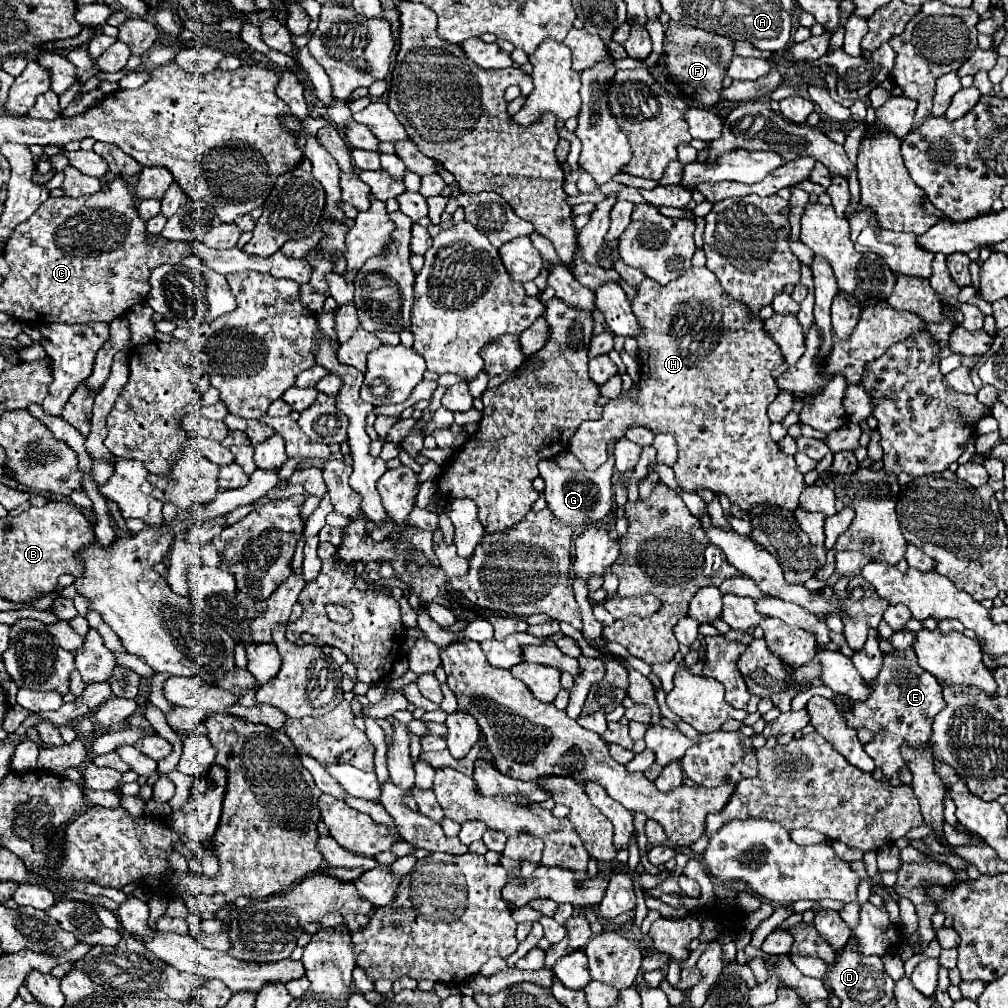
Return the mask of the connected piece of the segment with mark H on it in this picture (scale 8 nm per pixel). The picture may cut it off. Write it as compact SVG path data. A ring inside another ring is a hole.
M691 266L681 278L669 282L667 286L659 286L659 284L653 282L651 278L645 278L645 280L637 286L637 296L633 298L631 308L633 308L633 314L635 314L639 326L643 328L643 334L639 334L639 336L635 338L637 344L639 344L639 348L637 348L637 364L639 364L639 394L637 394L637 400L633 402L633 400L629 398L629 392L625 392L625 390L621 392L619 398L609 400L607 406L603 408L603 416L601 416L599 420L583 422L583 424L577 428L577 432L575 432L575 434L571 436L571 440L569 440L569 452L571 452L577 460L581 460L581 464L583 464L587 470L597 470L597 468L608 459L609 443L612 440L619 441L622 439L630 426L643 426L643 428L647 428L647 430L651 430L651 432L669 432L669 434L675 436L677 446L679 446L679 460L677 460L677 464L673 466L673 470L675 470L677 482L681 484L681 488L683 488L685 492L693 492L697 486L707 488L707 490L713 490L713 492L717 492L717 494L719 494L719 490L723 490L723 494L729 496L731 504L739 506L743 512L747 512L749 508L753 508L753 506L757 506L757 504L763 504L763 502L777 504L777 506L781 506L781 508L785 508L785 510L789 510L789 512L795 512L795 510L799 508L799 494L801 494L803 488L805 488L803 474L797 470L795 458L783 454L781 448L777 446L777 442L773 442L773 438L769 436L771 420L769 420L769 416L767 416L767 406L769 406L769 402L773 402L773 400L777 398L777 394L779 394L779 388L777 388L777 384L775 384L771 372L773 372L773 368L781 366L785 360L783 360L783 354L781 354L777 342L771 338L769 332L765 332L763 320L761 320L759 316L753 316L751 310L749 310L743 302L737 302L735 298L727 296L727 294L723 292L723 288L721 288L717 276L715 276L709 268L695 268L695 266ZM701 340L703 340L703 342L709 340L709 348L705 348L705 346L701 348ZM713 340L719 340L719 342L715 344L715 348L711 346Z

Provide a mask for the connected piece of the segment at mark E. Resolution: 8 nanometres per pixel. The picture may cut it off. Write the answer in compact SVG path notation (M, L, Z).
M895 632L891 636L893 646L897 650L893 654L883 656L883 668L877 676L877 682L871 684L873 698L869 702L851 702L851 712L841 712L841 716L849 722L851 728L869 728L875 738L871 744L865 746L865 752L875 760L877 768L883 770L885 778L897 778L897 770L905 768L901 762L901 742L913 742L913 746L929 748L929 732L935 714L941 710L943 698L941 698L941 686L933 674L929 674L925 668L919 666L917 656L913 654L913 638L915 632Z

